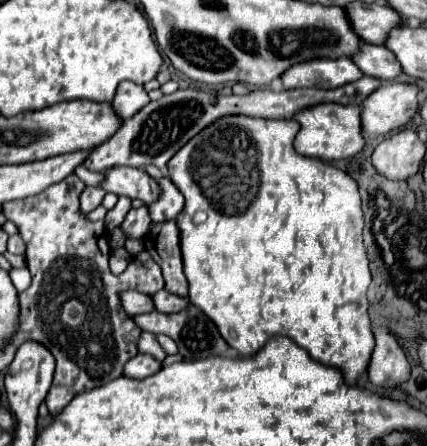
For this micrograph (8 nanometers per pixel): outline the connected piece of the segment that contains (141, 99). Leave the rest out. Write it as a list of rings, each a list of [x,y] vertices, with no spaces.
[[[122,82],[116,90],[112,108],[116,108],[116,112],[120,112],[120,116],[132,118],[136,112],[140,112],[140,108],[144,108],[150,102],[144,86],[140,84],[132,84],[132,82]]]

